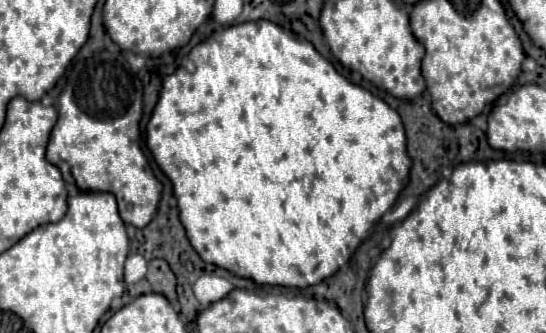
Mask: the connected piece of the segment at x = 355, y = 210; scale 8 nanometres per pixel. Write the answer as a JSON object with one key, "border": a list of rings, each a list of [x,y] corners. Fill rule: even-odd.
{"border":[[[253,21],[227,27],[223,33],[213,33],[207,41],[199,43],[189,57],[195,61],[195,73],[179,67],[173,75],[163,77],[163,89],[153,117],[147,123],[147,147],[153,153],[157,165],[173,181],[181,223],[193,249],[205,263],[213,263],[231,271],[237,277],[253,279],[257,285],[281,285],[281,287],[311,287],[323,279],[335,275],[347,265],[359,245],[371,235],[379,219],[393,207],[399,193],[409,183],[411,157],[407,153],[407,139],[401,117],[379,97],[367,89],[349,83],[335,67],[317,53],[317,49],[299,35],[285,31],[269,21]]]}

